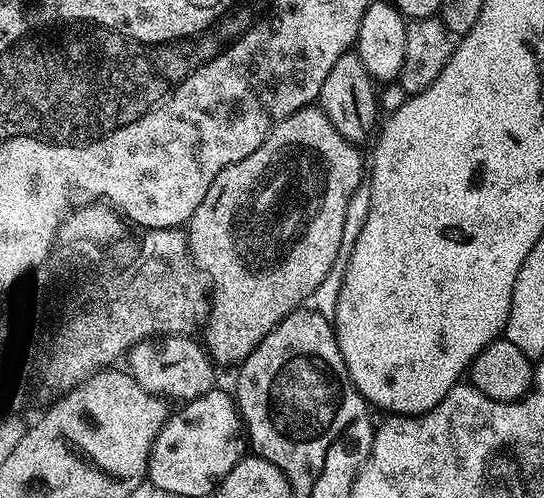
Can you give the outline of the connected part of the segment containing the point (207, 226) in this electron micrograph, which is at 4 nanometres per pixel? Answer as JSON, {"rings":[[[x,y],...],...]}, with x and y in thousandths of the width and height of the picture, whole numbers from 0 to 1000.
{"rings":[[[564,213],[544,221],[529,237],[522,237],[496,259],[496,267],[485,277],[485,285],[456,317],[404,341],[382,373],[382,390],[368,414],[353,430],[357,438],[357,490],[364,498],[364,514],[371,526],[382,530],[393,554],[399,556],[401,574],[390,592],[392,618],[382,649],[382,669],[386,667],[386,691],[382,705],[403,733],[443,727],[452,713],[485,681],[502,659],[513,651],[533,627],[542,627],[546,618],[557,616],[563,602],[592,568],[599,562],[599,552],[614,538],[614,528],[621,522],[621,504],[629,498],[629,472],[636,466],[636,432],[643,426],[643,400],[658,386],[658,376],[669,369],[669,329],[665,337],[665,313],[658,307],[660,291],[649,281],[636,281],[625,261],[610,249],[599,227],[585,213]]]}

